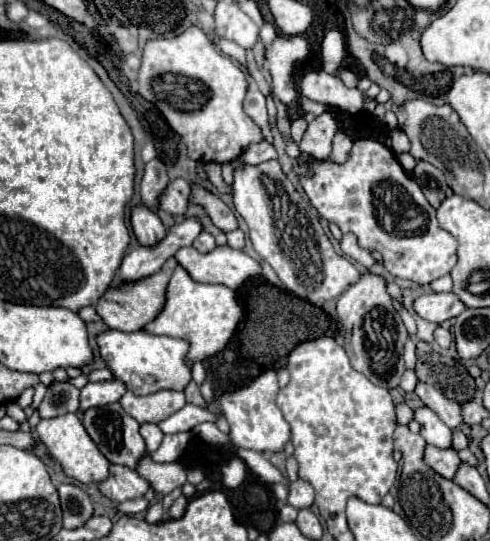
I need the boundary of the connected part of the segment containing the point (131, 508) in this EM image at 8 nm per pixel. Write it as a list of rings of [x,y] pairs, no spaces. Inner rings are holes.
[[[150,486],[150,490],[148,490],[146,496],[138,498],[138,500],[132,500],[132,502],[118,504],[118,510],[120,510],[122,514],[138,514],[138,512],[144,512],[144,510],[150,506],[150,500],[154,500],[154,498],[156,498],[156,492],[154,492],[152,486]]]

